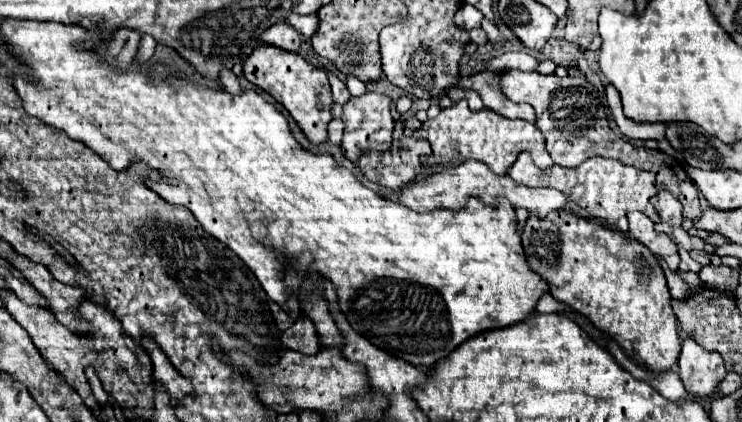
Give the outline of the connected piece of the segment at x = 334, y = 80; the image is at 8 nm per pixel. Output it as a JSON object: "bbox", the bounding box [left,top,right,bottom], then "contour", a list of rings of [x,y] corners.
{"bbox":[326,71,350,103],"contour":[[[326,71],[326,75],[328,75],[328,81],[330,81],[330,85],[332,85],[332,93],[334,93],[334,101],[336,103],[344,103],[346,99],[350,99],[350,93],[348,93],[348,89],[346,89],[346,85],[344,85],[344,81],[340,81],[332,71]]]}

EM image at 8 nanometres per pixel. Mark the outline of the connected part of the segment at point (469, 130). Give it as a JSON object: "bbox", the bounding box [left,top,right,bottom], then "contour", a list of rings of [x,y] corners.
{"bbox":[418,99,554,175],"contour":[[[464,99],[452,107],[442,109],[438,117],[426,119],[422,127],[418,129],[418,135],[424,137],[432,145],[436,163],[458,163],[464,159],[476,159],[476,161],[486,163],[494,173],[506,175],[510,165],[516,161],[516,157],[522,151],[530,151],[536,167],[548,169],[554,165],[552,157],[546,151],[544,137],[536,129],[536,125],[524,119],[502,117],[500,113],[492,113],[490,109],[472,111]]]}

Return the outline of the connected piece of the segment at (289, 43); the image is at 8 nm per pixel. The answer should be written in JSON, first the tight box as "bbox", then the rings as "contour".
{"bbox":[262,21,302,51],"contour":[[[284,21],[266,29],[266,33],[262,35],[262,41],[268,45],[278,45],[288,51],[298,51],[300,43],[302,43],[300,33],[292,25],[286,25]]]}

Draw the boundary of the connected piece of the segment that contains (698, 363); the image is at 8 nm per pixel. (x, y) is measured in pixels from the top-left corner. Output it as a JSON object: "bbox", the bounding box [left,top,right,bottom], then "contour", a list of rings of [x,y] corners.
{"bbox":[678,337,726,397],"contour":[[[686,337],[678,357],[678,373],[688,393],[706,397],[716,391],[718,383],[726,375],[726,367],[718,351],[708,351],[692,337]]]}

